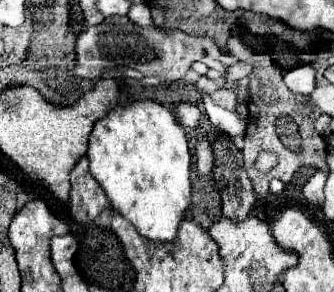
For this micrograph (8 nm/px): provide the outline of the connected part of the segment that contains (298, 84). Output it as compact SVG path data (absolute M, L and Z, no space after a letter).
M311 65L293 67L283 75L283 81L289 91L297 95L311 95L311 91L315 89L315 69Z

